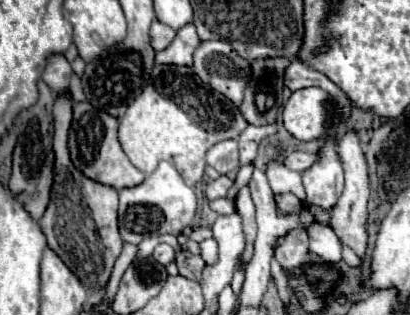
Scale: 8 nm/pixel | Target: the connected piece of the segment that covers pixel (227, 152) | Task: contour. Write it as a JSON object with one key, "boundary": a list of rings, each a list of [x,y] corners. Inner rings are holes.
{"boundary":[[[235,139],[221,141],[207,151],[207,165],[215,167],[221,175],[235,173],[239,169],[239,147]]]}

